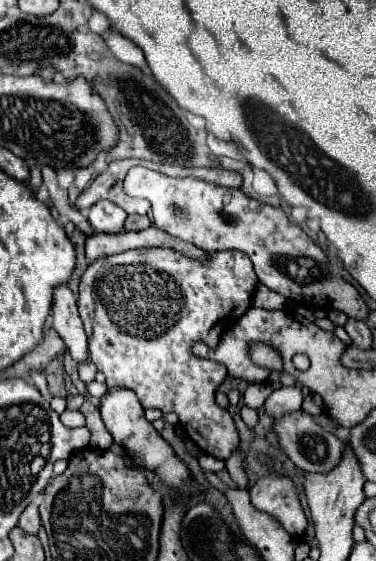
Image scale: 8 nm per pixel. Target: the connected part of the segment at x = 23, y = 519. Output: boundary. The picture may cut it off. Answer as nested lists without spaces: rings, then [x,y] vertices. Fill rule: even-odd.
[[[30,503],[24,513],[20,515],[20,521],[18,521],[20,529],[26,531],[26,533],[32,533],[36,535],[38,533],[38,527],[40,527],[40,513],[38,513],[38,507],[34,503]]]

